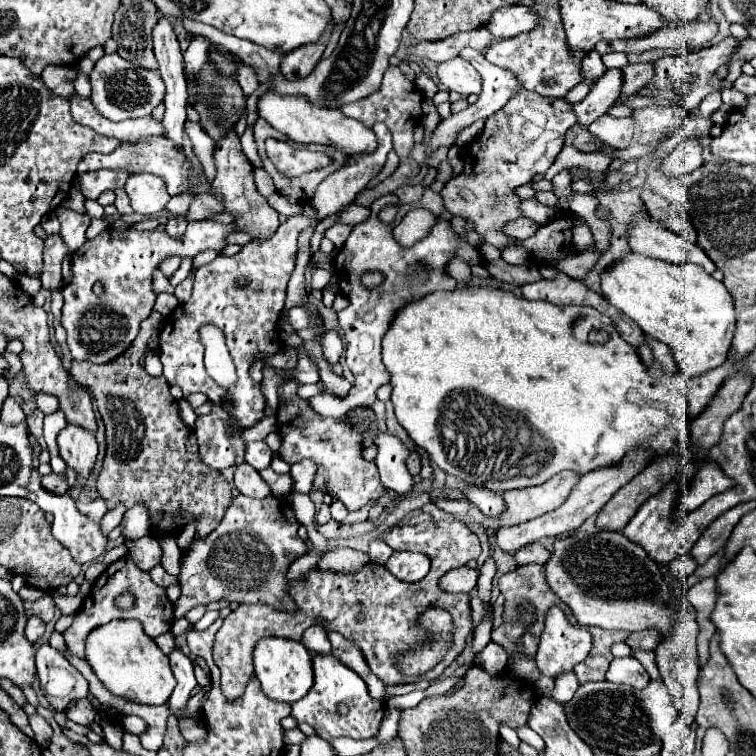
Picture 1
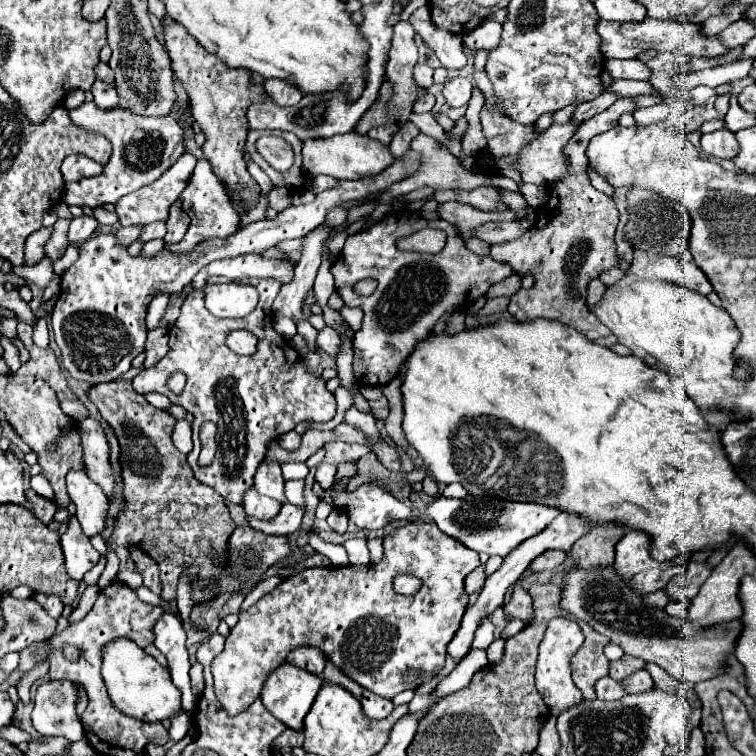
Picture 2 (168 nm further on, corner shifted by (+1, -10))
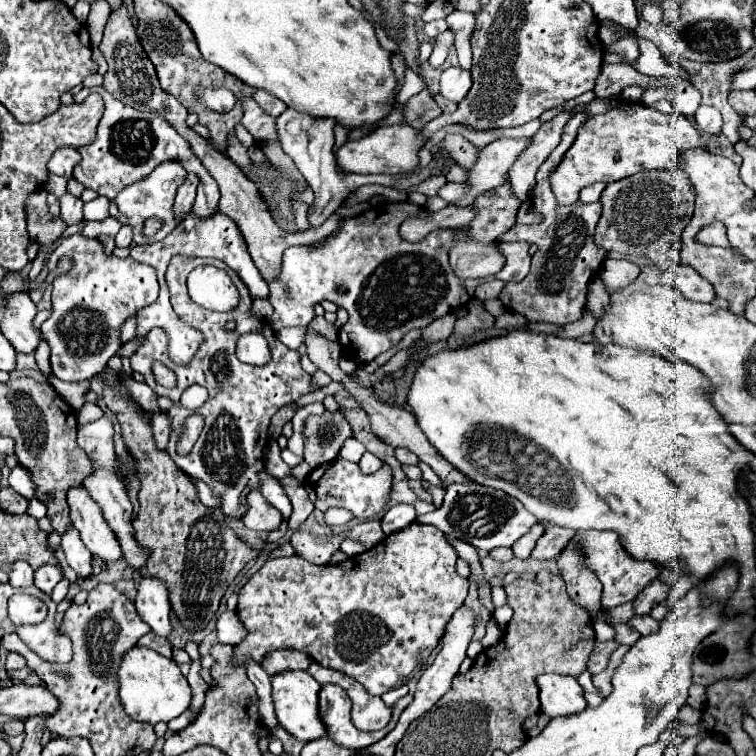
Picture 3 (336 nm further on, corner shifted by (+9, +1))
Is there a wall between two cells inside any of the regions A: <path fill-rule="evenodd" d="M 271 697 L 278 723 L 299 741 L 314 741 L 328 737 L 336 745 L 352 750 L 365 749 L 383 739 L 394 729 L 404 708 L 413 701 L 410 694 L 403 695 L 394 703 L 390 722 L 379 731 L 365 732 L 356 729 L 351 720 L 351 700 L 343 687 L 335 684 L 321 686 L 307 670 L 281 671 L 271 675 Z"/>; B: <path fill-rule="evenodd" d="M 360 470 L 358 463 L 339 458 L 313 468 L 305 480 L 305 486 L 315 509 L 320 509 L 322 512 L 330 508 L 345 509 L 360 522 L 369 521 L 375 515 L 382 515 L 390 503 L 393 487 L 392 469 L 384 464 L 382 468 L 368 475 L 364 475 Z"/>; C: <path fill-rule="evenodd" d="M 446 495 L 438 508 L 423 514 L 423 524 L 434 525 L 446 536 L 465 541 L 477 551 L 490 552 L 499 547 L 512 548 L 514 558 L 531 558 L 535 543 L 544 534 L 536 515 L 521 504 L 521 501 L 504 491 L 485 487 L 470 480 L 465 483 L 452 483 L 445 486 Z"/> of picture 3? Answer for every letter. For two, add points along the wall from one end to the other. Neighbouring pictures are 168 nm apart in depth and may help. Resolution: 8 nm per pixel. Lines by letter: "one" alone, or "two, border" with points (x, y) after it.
A: two, border (321, 686), (316, 694), (316, 709), (325, 735)
B: one
C: two, border (538, 522), (527, 533), (520, 536), (511, 547)

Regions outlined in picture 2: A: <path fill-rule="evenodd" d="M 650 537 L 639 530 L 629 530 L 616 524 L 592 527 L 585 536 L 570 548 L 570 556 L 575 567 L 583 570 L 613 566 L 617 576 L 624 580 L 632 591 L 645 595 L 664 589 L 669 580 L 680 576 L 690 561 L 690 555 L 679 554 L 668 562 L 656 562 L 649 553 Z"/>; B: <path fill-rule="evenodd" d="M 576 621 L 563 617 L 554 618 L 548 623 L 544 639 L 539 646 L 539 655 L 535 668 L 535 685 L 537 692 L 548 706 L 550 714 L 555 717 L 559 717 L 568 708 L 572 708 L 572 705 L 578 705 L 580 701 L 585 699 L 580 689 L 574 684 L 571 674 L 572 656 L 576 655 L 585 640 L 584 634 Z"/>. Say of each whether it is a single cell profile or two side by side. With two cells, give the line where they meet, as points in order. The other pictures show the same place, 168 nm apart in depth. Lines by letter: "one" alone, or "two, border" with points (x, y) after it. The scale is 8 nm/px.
A: two, border (627, 529), (614, 546), (613, 565)
B: one

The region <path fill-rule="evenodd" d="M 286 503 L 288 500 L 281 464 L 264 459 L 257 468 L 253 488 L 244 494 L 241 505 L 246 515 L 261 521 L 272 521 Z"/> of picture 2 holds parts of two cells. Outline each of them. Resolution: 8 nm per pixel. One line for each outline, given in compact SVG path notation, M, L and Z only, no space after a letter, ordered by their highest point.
M264 459L257 468L253 487L260 495L277 500L280 504L288 503L285 495L285 478L281 472L281 464Z
M249 488L249 490L243 496L244 511L246 515L257 518L261 521L272 521L280 513L280 502L273 500L269 497L260 495L255 488Z

